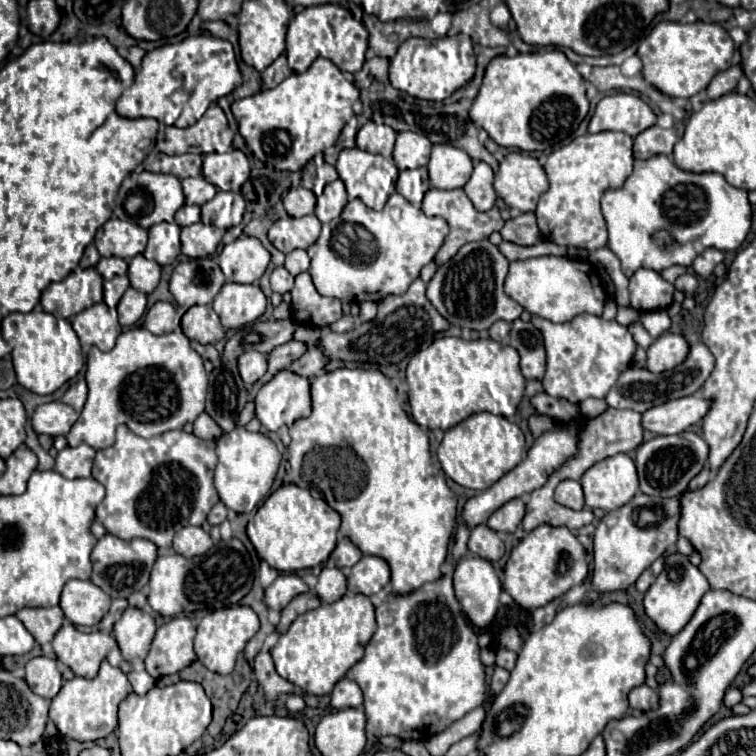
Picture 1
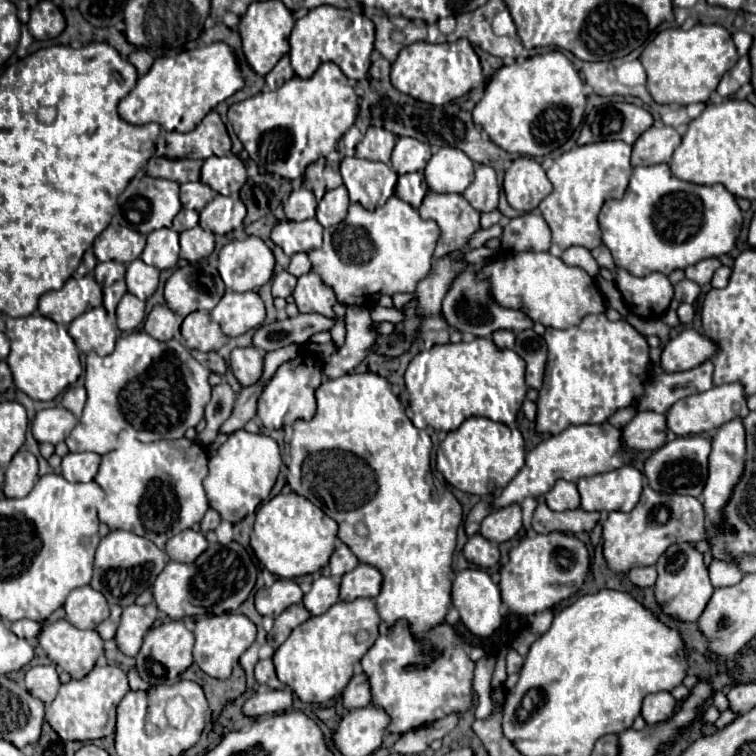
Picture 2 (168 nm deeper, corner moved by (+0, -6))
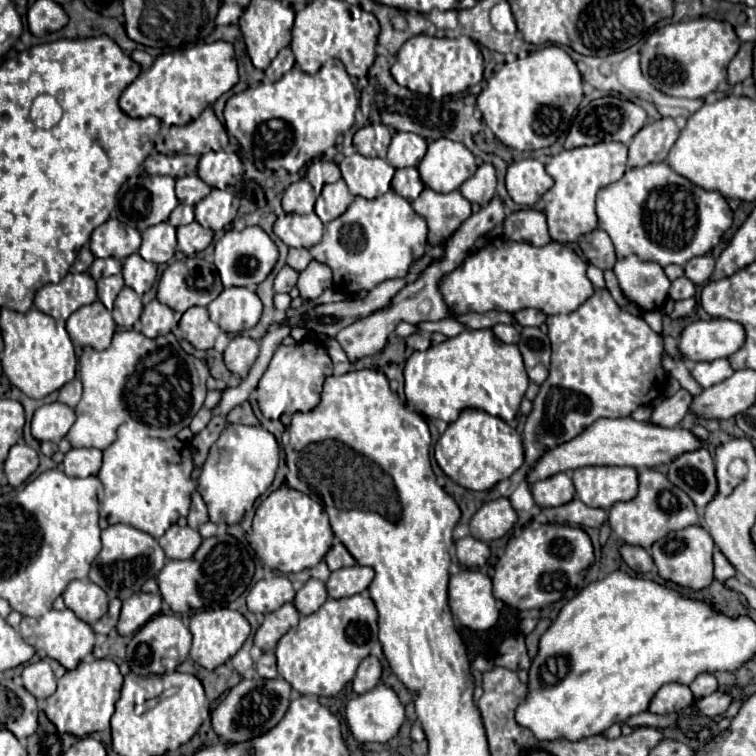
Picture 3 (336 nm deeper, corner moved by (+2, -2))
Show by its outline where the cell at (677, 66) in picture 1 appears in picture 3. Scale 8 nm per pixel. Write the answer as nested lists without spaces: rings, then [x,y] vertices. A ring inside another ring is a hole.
[[[698,18],[654,30],[640,50],[640,66],[646,80],[660,92],[678,98],[704,98],[726,80],[728,62],[740,48],[730,22]]]

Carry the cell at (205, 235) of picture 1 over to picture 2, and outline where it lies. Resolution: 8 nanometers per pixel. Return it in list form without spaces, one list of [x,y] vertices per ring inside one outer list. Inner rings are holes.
[[[200,226],[184,230],[180,234],[180,258],[188,262],[204,260],[214,250],[214,234],[208,230],[202,230]]]

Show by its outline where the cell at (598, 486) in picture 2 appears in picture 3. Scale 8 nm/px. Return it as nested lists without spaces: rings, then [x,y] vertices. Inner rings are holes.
[[[630,466],[576,468],[572,482],[586,506],[604,510],[616,502],[632,500],[638,492],[638,472]]]

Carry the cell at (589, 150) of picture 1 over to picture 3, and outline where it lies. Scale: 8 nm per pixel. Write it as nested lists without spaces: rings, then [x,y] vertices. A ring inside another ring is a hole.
[[[598,142],[594,146],[562,150],[560,154],[552,156],[552,160],[546,164],[546,172],[554,178],[554,186],[542,196],[552,240],[564,244],[578,242],[578,236],[596,228],[596,194],[602,186],[622,178],[626,170],[626,154],[628,148],[620,142]]]

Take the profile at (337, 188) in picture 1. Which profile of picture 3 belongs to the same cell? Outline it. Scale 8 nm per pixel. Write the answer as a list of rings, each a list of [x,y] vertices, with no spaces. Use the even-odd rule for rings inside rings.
[[[338,180],[334,184],[326,184],[322,188],[322,194],[316,200],[315,213],[323,223],[328,223],[340,214],[346,212],[346,208],[352,204],[354,196],[348,192],[348,186],[344,180]]]

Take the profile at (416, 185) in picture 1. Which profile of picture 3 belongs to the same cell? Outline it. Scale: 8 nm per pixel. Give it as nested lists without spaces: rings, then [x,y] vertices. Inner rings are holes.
[[[408,168],[408,170],[396,170],[394,178],[392,178],[392,190],[396,194],[400,194],[406,200],[414,200],[420,196],[420,192],[424,190],[424,184],[420,180],[420,174],[416,168]]]

